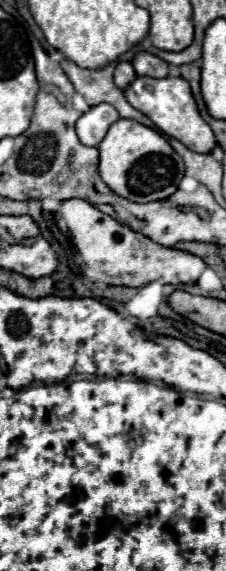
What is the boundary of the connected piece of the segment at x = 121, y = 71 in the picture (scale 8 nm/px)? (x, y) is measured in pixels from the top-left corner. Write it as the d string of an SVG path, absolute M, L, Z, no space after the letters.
M120 62L118 66L116 66L116 72L114 72L114 82L116 82L116 86L118 88L126 88L132 80L136 78L136 70L132 68L132 64L130 62Z

